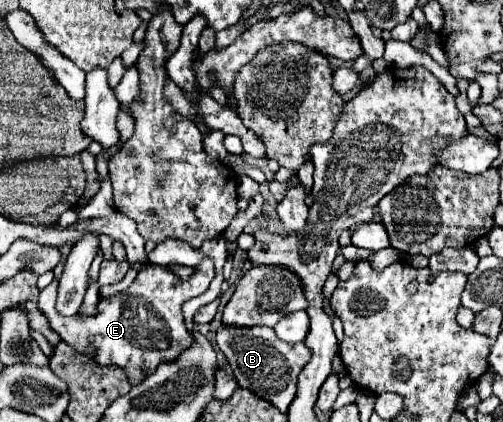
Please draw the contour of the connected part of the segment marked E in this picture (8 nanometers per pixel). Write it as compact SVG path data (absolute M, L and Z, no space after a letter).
M209 256L203 258L199 266L193 268L191 278L187 280L177 278L165 266L149 262L137 274L129 290L123 290L115 296L101 298L97 304L99 312L93 316L85 316L85 314L75 314L69 318L59 316L55 308L57 280L53 280L47 288L40 291L38 308L47 314L47 318L51 318L51 328L65 342L75 346L75 350L87 352L91 346L93 362L97 362L99 366L111 366L111 364L121 366L127 372L129 382L137 386L143 378L155 372L155 366L159 362L177 358L187 346L191 346L193 336L187 332L181 306L187 300L207 292L213 278L215 278L215 266Z

